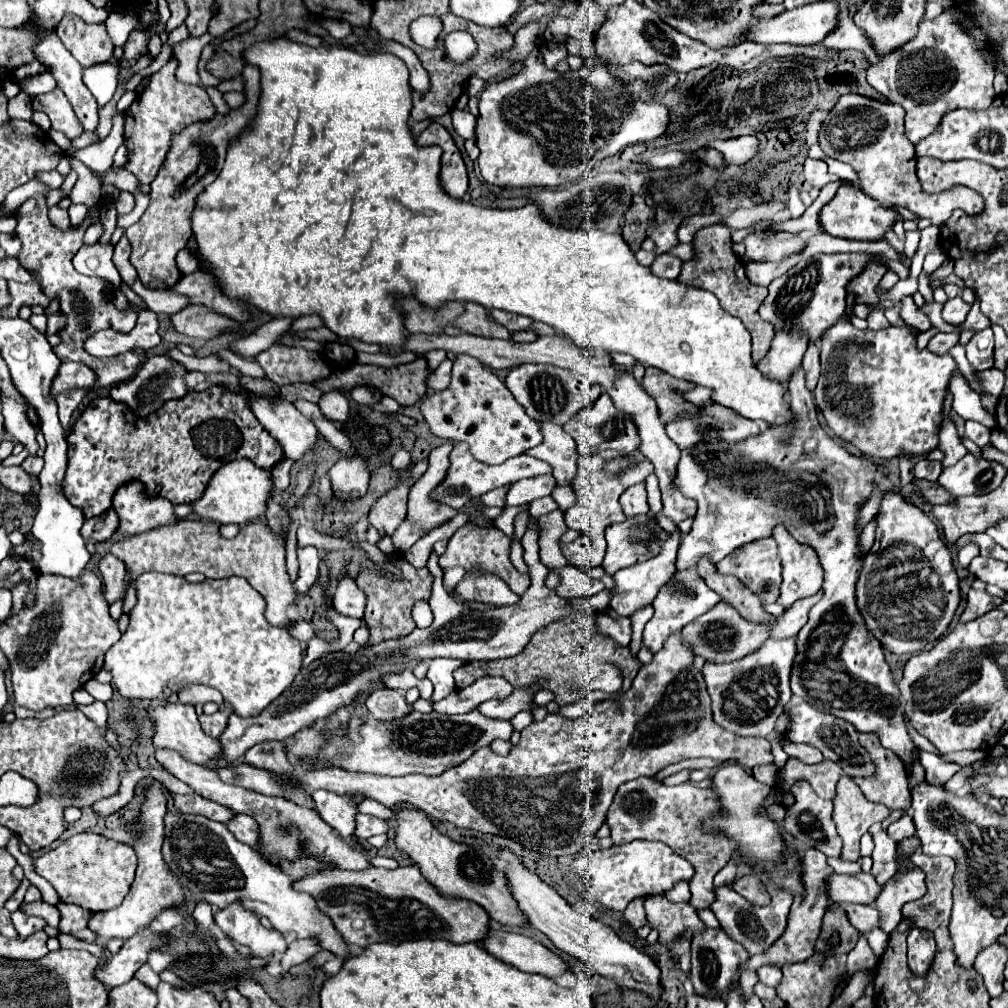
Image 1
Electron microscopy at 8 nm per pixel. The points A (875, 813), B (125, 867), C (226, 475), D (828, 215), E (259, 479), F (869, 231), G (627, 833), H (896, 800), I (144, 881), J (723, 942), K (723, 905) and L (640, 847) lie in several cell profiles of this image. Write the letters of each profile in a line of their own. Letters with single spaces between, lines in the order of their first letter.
A
B
C E
D F
G
H
I
J
K
L

